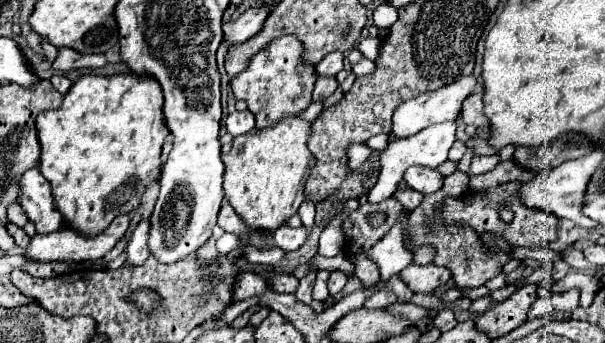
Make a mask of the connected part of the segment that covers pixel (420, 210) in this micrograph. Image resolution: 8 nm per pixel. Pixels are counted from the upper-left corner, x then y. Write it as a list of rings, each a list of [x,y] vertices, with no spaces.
[[[454,172],[445,177],[443,187],[426,195],[422,205],[416,207],[408,218],[410,245],[434,245],[436,247],[436,265],[446,267],[452,273],[452,281],[456,283],[456,287],[460,289],[474,289],[484,285],[488,279],[496,277],[504,263],[508,263],[508,253],[500,255],[500,253],[488,253],[484,251],[476,231],[472,231],[472,227],[462,225],[462,223],[446,223],[444,219],[440,219],[440,203],[444,203],[443,199],[449,195],[453,198],[459,198],[469,186],[469,176],[465,173]]]

